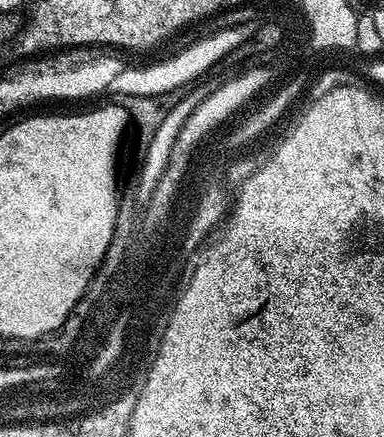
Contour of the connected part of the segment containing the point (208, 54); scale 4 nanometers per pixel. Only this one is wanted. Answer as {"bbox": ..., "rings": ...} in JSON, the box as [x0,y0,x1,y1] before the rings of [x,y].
{"bbox":[109,22,250,98],"rings":[[[240,22],[235,28],[222,28],[219,32],[214,32],[211,36],[206,36],[203,40],[188,45],[183,52],[176,53],[171,60],[166,60],[163,64],[154,64],[151,68],[119,67],[114,73],[109,91],[115,92],[115,97],[121,98],[164,94],[168,90],[186,88],[191,82],[205,77],[215,66],[221,65],[223,63],[222,52],[226,52],[226,48],[234,48],[234,44],[238,44],[238,40],[246,36],[246,32],[250,32],[250,22]]]}

